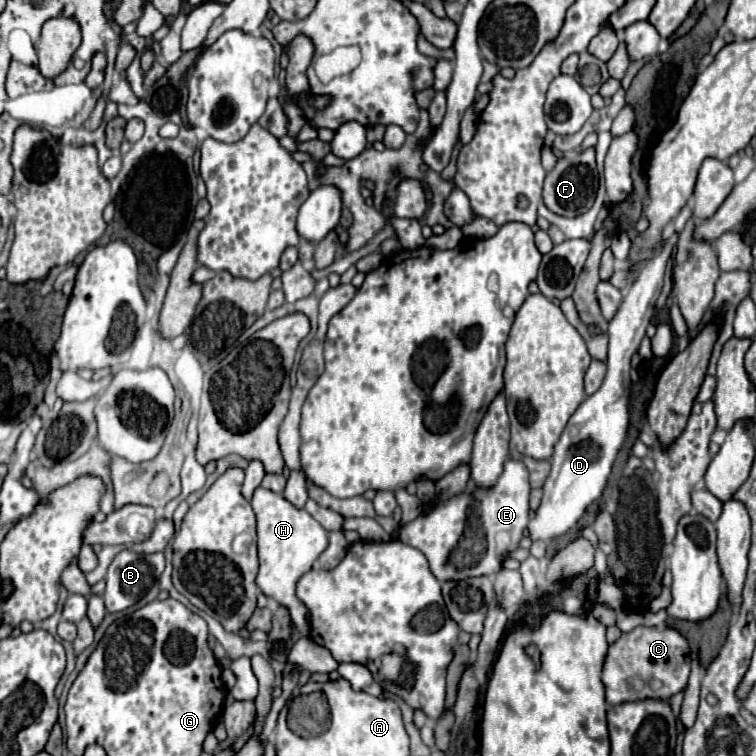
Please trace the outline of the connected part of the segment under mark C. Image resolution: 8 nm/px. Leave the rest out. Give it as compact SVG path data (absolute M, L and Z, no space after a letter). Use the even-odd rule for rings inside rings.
M636 627L630 633L622 633L622 637L614 645L610 645L602 671L602 681L606 685L606 701L610 705L620 705L626 701L642 699L668 701L672 695L680 693L686 687L688 675L690 675L688 643L676 629Z

